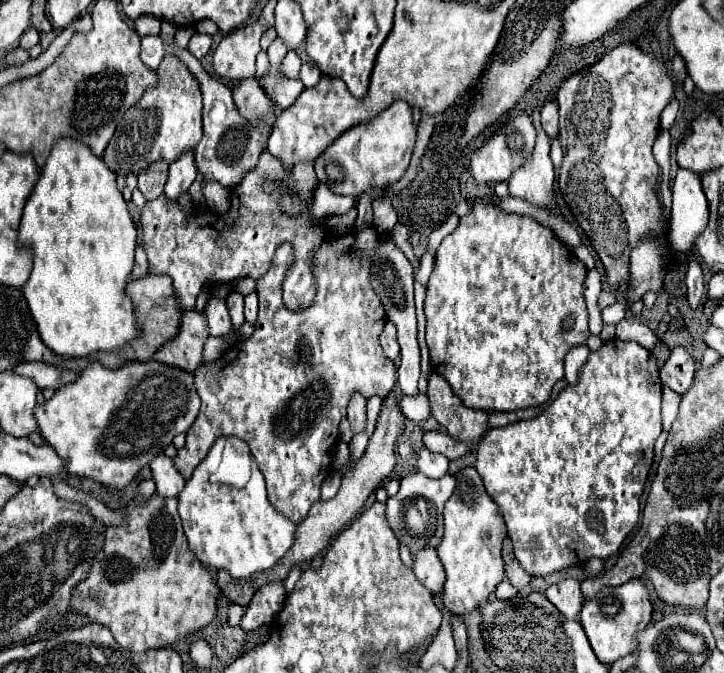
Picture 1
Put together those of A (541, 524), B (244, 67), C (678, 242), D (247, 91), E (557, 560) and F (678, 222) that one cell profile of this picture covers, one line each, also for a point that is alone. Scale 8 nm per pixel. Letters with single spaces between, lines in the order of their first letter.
A E
B
C F
D

